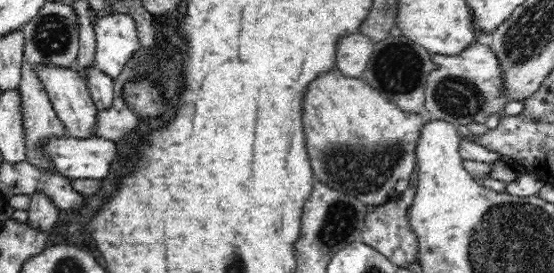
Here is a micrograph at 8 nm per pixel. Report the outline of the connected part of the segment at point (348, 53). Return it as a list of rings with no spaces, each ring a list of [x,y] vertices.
[[[361,32],[342,37],[337,44],[336,67],[345,77],[361,78],[375,42]]]

